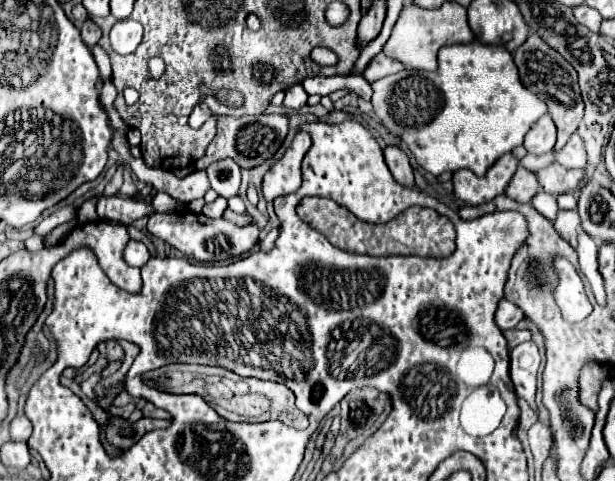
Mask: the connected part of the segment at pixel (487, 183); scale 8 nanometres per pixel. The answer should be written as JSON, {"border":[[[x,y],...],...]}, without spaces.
{"border":[[[507,153],[497,159],[483,177],[477,177],[467,169],[459,169],[453,173],[453,193],[467,205],[481,205],[485,201],[491,201],[505,191],[517,165],[519,161]]]}

